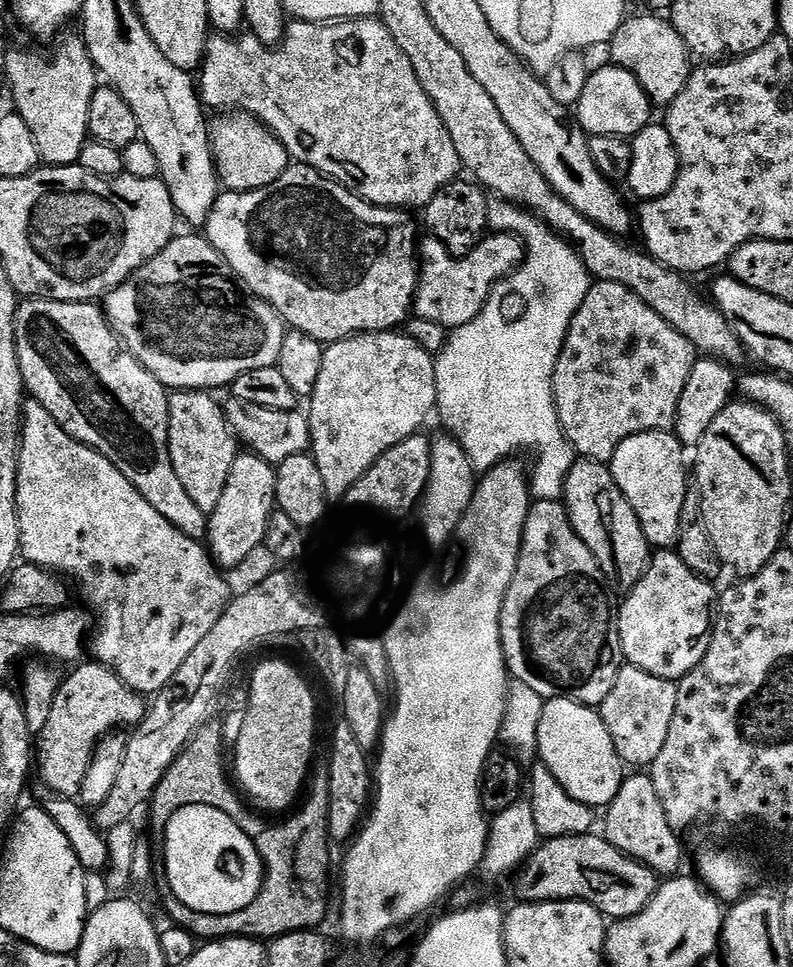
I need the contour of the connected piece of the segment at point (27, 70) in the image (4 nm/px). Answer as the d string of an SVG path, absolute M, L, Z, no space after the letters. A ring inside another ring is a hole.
M67 32L55 41L56 49L52 53L9 51L2 69L3 75L8 75L6 84L12 91L16 113L22 118L22 122L26 122L26 126L30 126L30 134L34 134L34 146L38 146L41 161L54 168L80 163L82 146L90 139L90 98L94 98L94 90L98 87L96 65L92 63L83 35L76 33L75 36L74 33Z

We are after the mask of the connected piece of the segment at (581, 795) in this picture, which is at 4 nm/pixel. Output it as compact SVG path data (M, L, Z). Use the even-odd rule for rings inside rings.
M554 698L545 701L542 716L538 720L536 749L541 763L545 764L558 778L563 789L572 798L576 798L583 805L591 806L593 810L609 806L626 779L625 765L617 754L617 750L614 749L613 738L610 737L610 732L606 729L599 711L591 705L578 703L576 700Z

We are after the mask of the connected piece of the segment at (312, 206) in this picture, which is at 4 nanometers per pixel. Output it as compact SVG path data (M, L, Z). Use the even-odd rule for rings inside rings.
M293 163L270 186L262 186L249 192L221 191L217 195L212 212L208 215L206 238L218 250L218 254L234 270L234 274L244 284L249 292L260 300L266 301L284 317L289 329L310 334L310 338L320 341L327 346L345 340L348 336L359 336L362 332L387 332L396 330L409 319L416 299L416 283L420 280L418 267L418 235L416 224L412 221L413 213L399 208L383 208L377 204L366 202L360 196L343 188L336 180L323 176L318 170L307 168L304 164Z

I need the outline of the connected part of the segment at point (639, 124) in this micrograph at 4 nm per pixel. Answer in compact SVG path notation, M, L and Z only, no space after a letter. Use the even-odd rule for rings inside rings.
M611 62L605 64L605 68L600 68L597 72L595 69L595 71L589 75L586 88L574 105L576 123L579 124L589 136L622 136L631 138L638 135L647 124L653 123L654 116L652 116L652 111L654 111L654 105L651 98L646 94L646 90L642 90L638 78L634 78L634 74L630 74L630 70L617 68L616 65Z

